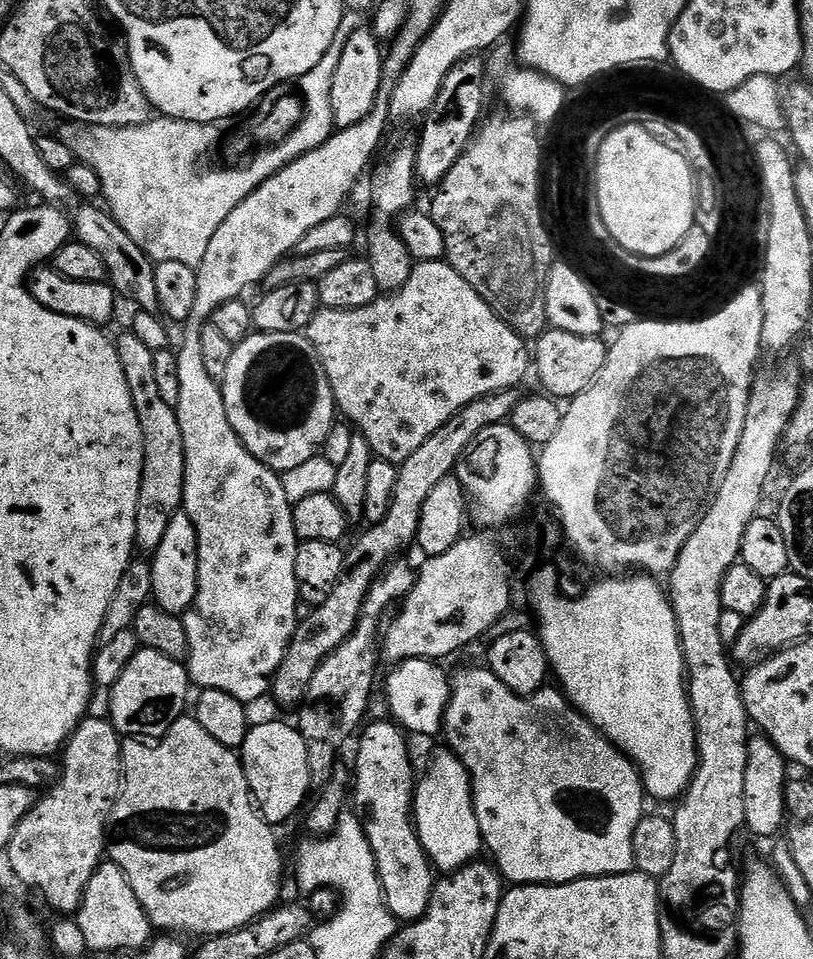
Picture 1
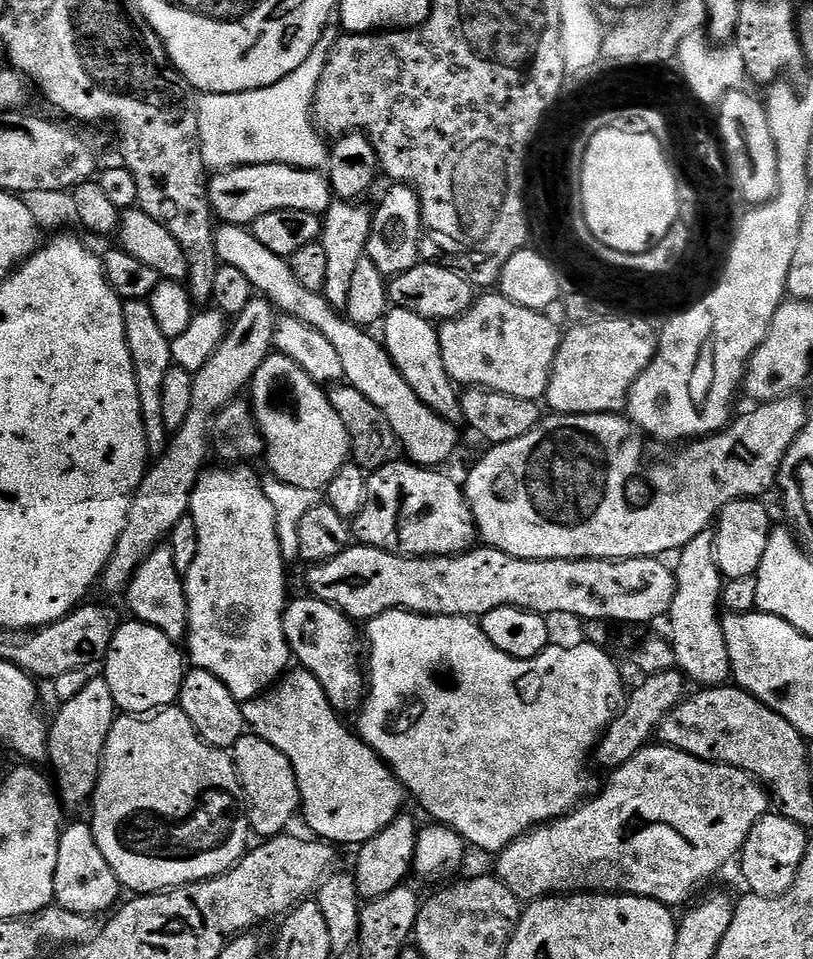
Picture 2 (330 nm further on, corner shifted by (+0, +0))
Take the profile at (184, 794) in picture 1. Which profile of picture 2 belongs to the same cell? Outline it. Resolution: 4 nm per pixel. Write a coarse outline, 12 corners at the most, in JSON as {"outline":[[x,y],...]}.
{"outline":[[178,706],[117,715],[92,833],[132,894],[249,851],[244,787]]}

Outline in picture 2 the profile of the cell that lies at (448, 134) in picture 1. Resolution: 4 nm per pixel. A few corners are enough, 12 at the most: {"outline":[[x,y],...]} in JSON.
{"outline":[[396,182],[375,205],[366,258],[385,278],[421,263],[420,195]]}

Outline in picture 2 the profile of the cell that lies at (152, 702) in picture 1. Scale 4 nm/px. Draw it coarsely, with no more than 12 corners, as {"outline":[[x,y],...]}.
{"outline":[[135,618],[121,623],[102,678],[121,713],[179,701],[186,656]]}

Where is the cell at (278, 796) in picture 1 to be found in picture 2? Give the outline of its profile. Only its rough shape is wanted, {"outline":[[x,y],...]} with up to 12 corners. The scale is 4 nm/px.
{"outline":[[261,736],[230,755],[250,828],[279,836],[300,812],[294,766]]}

